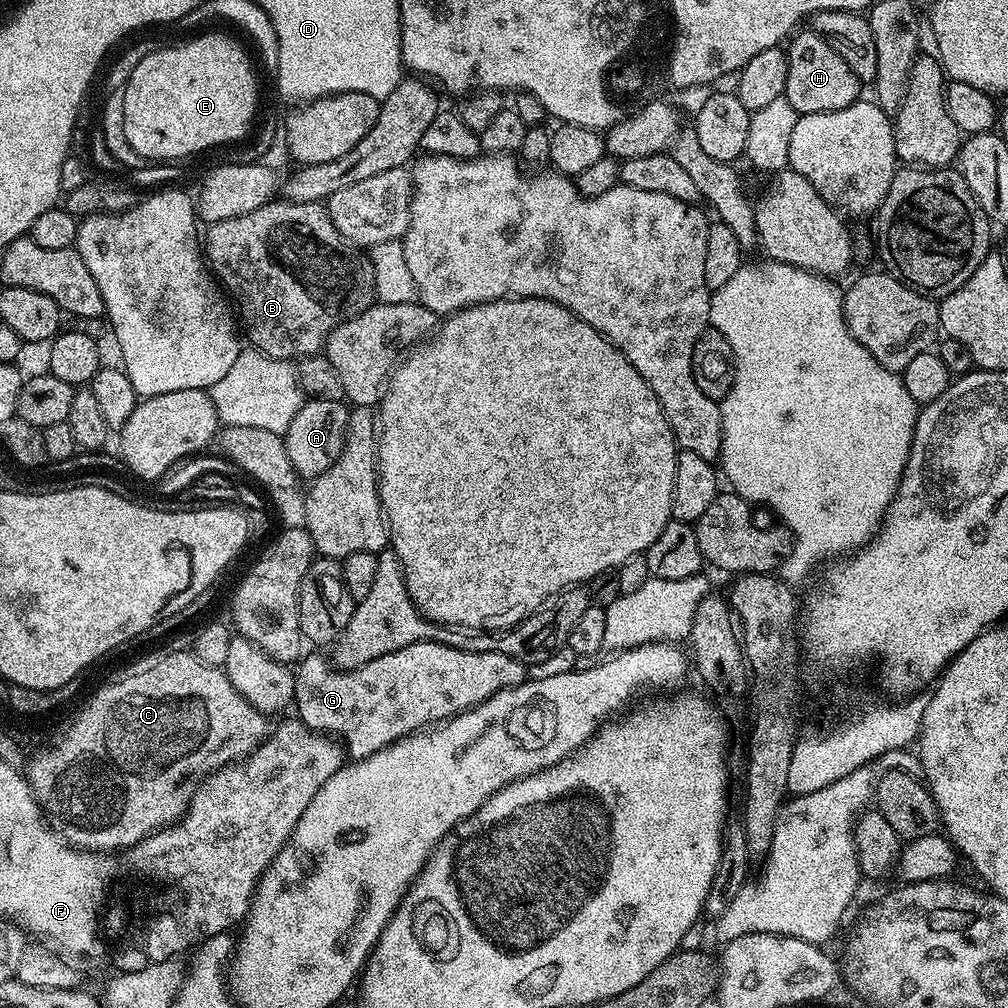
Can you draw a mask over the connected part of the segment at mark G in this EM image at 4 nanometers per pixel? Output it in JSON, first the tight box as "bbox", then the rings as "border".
{"bbox":[295,640,526,760],"border":[[[419,640],[414,646],[406,646],[397,652],[382,654],[382,658],[374,658],[361,668],[347,670],[334,670],[334,665],[327,655],[307,656],[299,661],[295,669],[295,715],[310,730],[323,732],[339,740],[352,760],[370,758],[370,754],[390,746],[395,740],[443,724],[453,716],[468,712],[474,706],[486,702],[486,698],[507,688],[516,688],[526,680],[525,664],[506,654],[454,650],[445,644],[425,640]]]}

